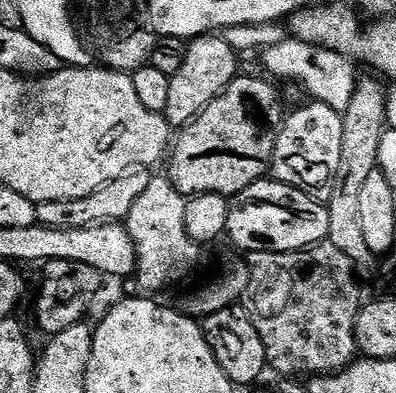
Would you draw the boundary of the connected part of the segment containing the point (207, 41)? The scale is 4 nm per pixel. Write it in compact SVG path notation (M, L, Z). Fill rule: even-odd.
M217 33L199 34L187 45L184 65L177 70L176 76L170 78L168 84L168 108L166 121L171 127L181 128L187 126L216 96L220 96L228 89L235 78L239 77L238 70L239 51L233 50Z

